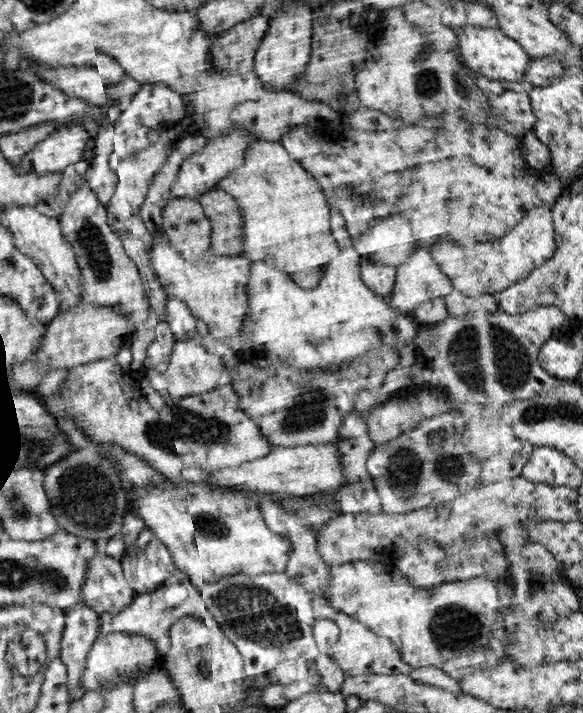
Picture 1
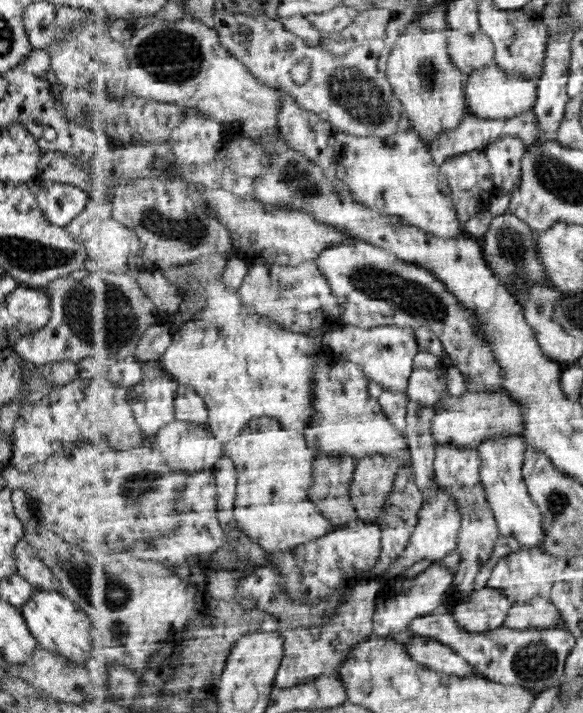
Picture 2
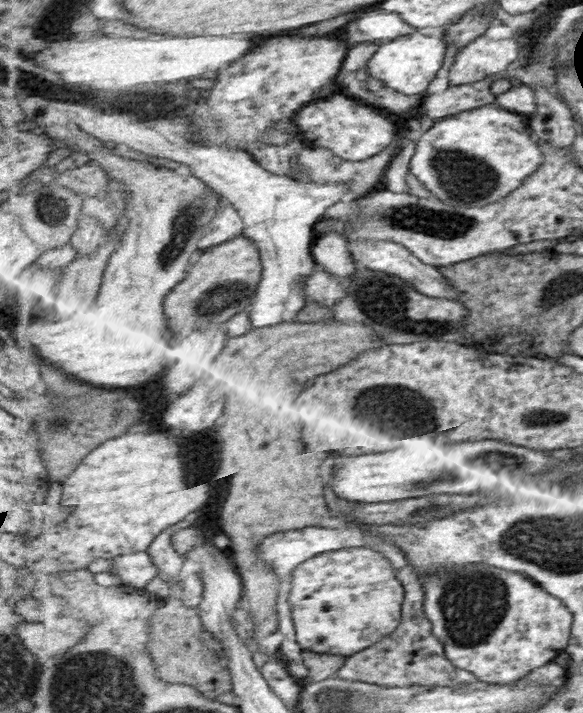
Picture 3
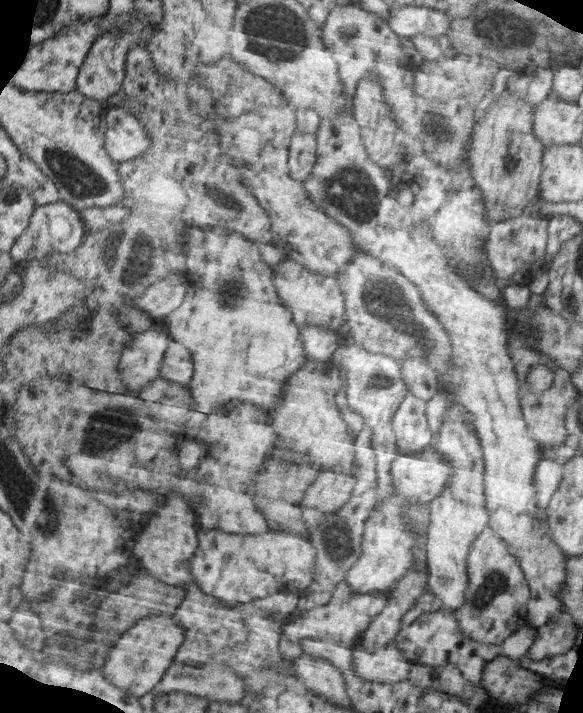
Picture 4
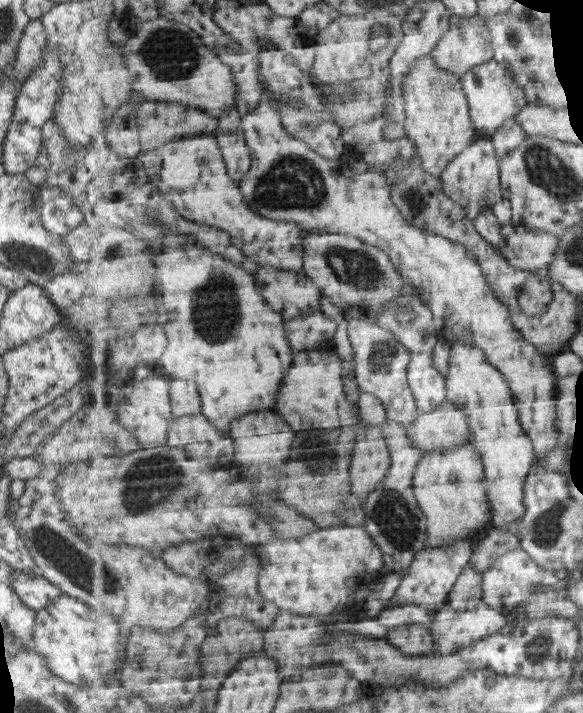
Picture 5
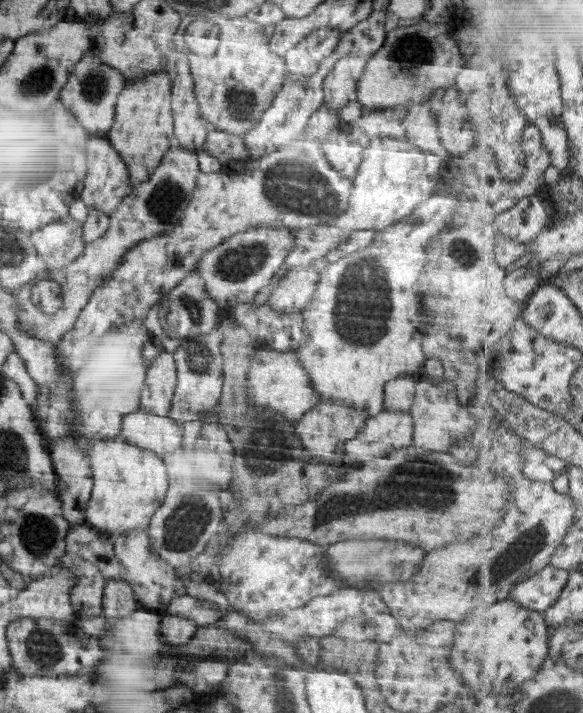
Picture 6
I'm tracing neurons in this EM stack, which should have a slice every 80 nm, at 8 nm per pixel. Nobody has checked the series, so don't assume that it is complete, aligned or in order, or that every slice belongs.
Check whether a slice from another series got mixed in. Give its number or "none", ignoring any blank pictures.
3

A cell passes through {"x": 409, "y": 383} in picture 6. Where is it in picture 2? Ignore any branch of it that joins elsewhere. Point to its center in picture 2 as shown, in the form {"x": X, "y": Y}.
{"x": 192, "y": 408}

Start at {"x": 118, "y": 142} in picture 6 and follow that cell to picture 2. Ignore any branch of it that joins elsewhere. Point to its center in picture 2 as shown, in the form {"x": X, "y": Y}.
{"x": 429, "y": 85}

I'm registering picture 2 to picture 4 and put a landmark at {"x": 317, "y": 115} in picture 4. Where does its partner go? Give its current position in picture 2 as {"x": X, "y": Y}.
{"x": 237, "y": 120}

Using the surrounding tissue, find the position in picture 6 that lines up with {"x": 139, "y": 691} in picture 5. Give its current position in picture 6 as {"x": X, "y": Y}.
{"x": 443, "y": 691}

